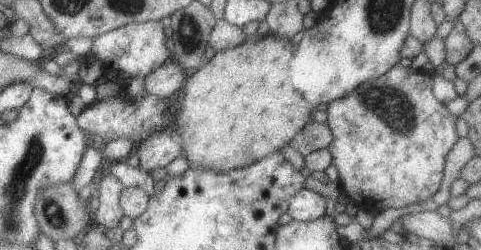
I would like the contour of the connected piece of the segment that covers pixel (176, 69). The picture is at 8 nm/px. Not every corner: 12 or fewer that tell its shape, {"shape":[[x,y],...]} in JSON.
{"shape":[[171,58],[143,79],[146,95],[169,97],[190,73]]}

